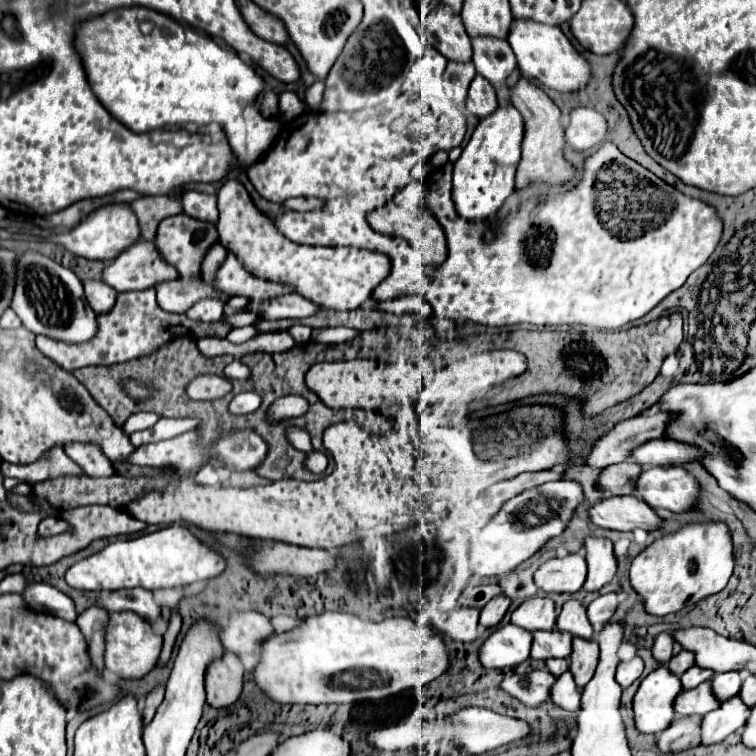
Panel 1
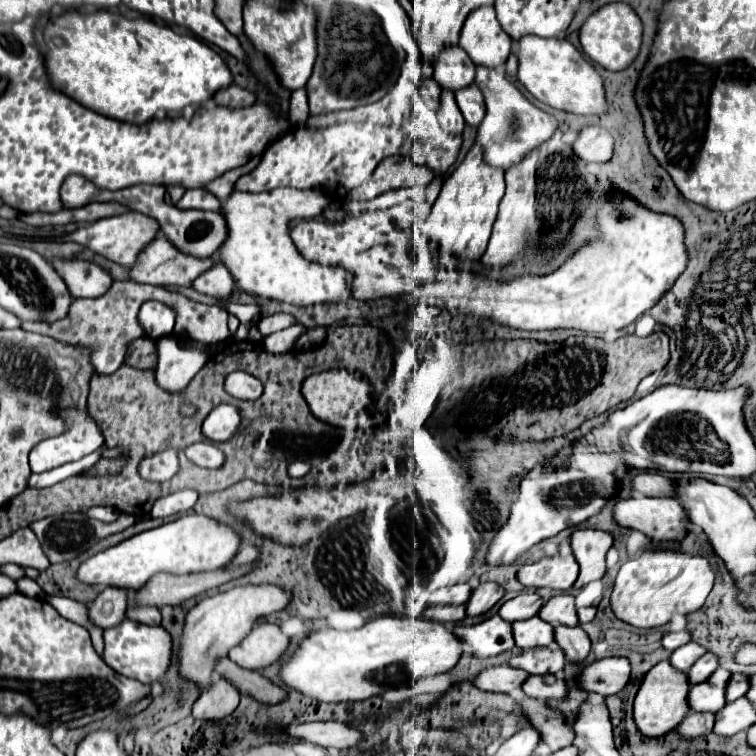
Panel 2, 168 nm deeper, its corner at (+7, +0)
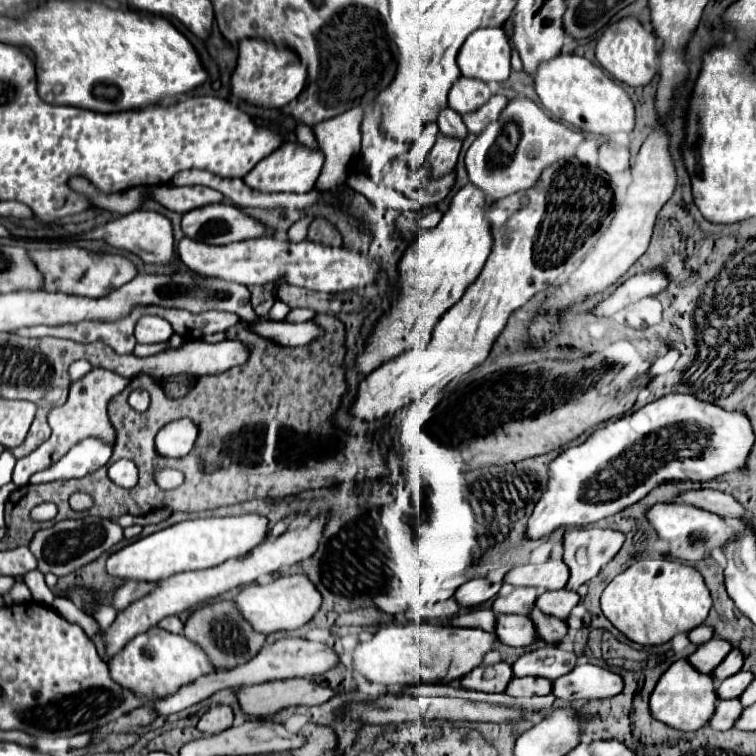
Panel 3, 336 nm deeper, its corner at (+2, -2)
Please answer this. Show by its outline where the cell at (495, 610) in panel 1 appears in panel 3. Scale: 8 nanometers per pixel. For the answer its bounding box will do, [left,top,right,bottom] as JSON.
[453,578,501,608]

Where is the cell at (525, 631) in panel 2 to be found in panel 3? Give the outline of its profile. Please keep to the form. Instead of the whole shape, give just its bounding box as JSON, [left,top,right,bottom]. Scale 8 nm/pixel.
[495,614,535,646]

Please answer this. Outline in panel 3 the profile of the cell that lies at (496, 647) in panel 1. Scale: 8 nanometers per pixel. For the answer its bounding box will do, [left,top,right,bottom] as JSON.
[449,610,495,632]

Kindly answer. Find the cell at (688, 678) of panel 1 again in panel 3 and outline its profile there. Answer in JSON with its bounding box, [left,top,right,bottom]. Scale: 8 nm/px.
[713,648,743,682]

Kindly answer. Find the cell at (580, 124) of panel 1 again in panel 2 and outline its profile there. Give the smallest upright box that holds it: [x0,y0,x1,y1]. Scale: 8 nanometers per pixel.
[572,126,612,162]

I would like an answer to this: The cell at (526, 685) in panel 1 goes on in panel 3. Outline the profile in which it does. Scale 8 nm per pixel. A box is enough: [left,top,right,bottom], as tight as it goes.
[459,662,513,692]

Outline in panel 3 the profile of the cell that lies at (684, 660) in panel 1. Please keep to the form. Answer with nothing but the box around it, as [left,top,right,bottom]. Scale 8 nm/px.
[687,638,731,674]

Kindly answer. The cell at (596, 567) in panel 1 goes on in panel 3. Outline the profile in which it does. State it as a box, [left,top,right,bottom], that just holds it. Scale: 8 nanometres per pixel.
[563,528,625,590]

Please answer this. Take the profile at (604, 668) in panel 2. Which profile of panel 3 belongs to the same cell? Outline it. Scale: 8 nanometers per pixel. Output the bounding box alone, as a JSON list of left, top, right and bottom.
[553,664,623,702]

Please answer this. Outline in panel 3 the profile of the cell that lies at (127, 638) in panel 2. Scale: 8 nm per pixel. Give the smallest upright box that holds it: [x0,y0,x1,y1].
[109,628,215,702]

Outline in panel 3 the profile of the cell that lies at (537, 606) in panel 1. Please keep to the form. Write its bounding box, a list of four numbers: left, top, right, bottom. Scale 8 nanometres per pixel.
[493,588,535,614]

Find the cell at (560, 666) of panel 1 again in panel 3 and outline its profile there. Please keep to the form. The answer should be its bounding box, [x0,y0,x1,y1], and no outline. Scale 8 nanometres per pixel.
[515,646,575,680]

